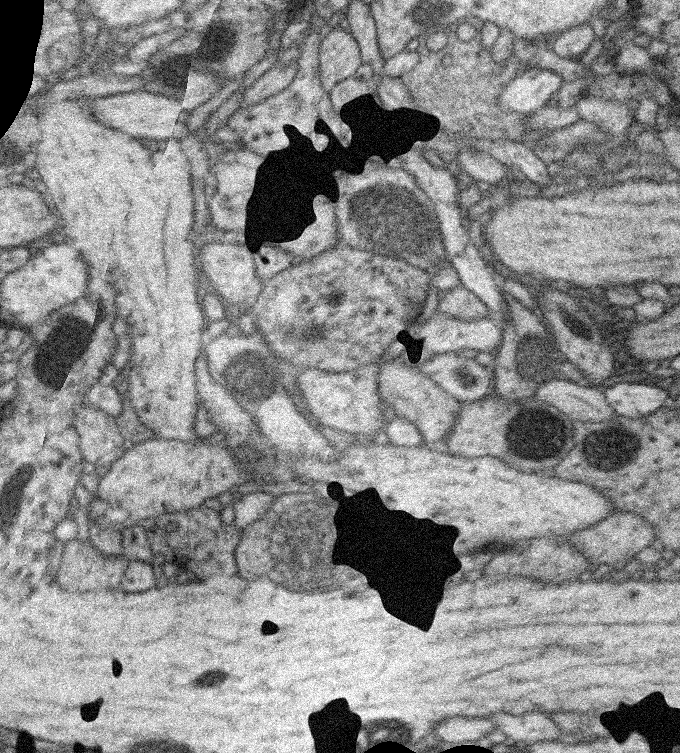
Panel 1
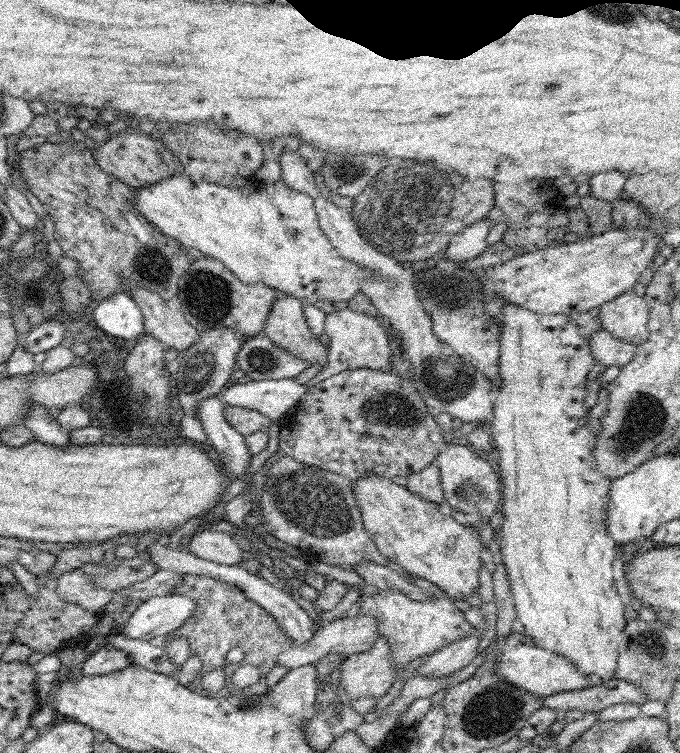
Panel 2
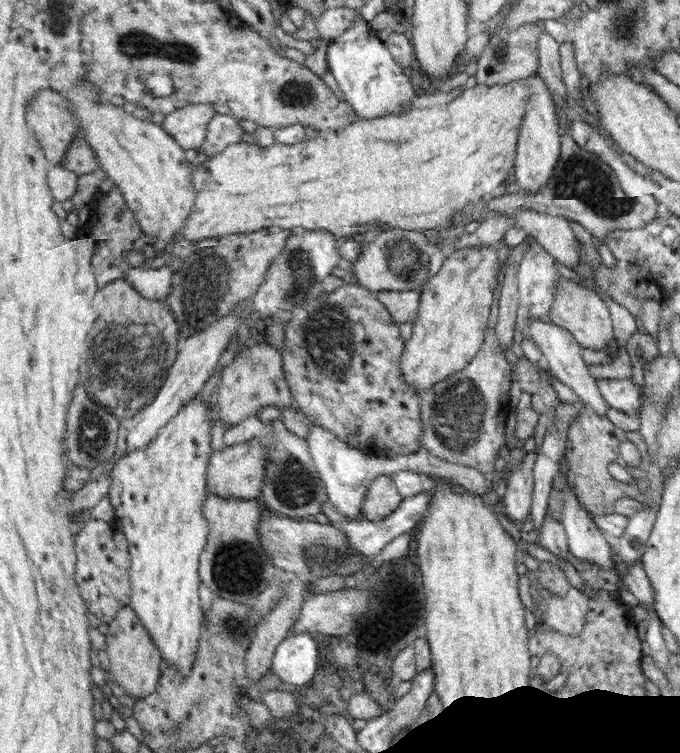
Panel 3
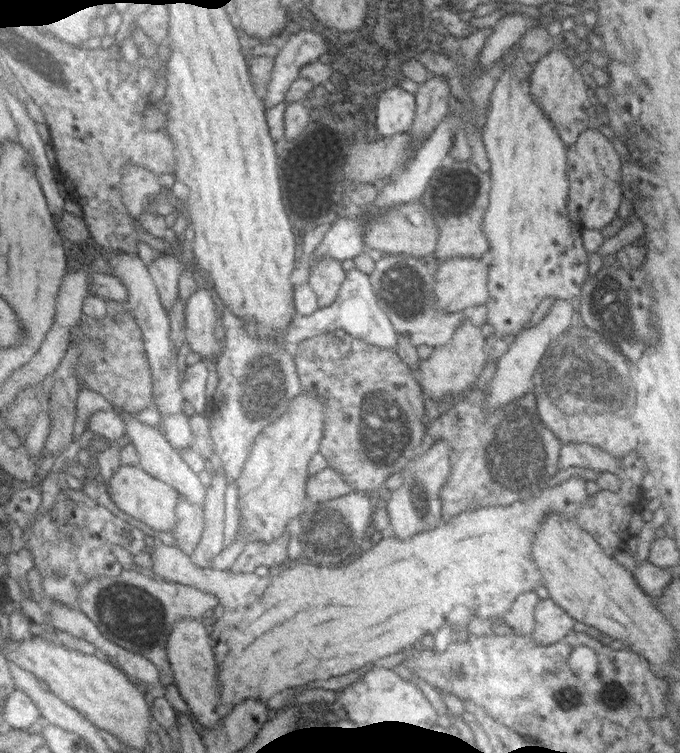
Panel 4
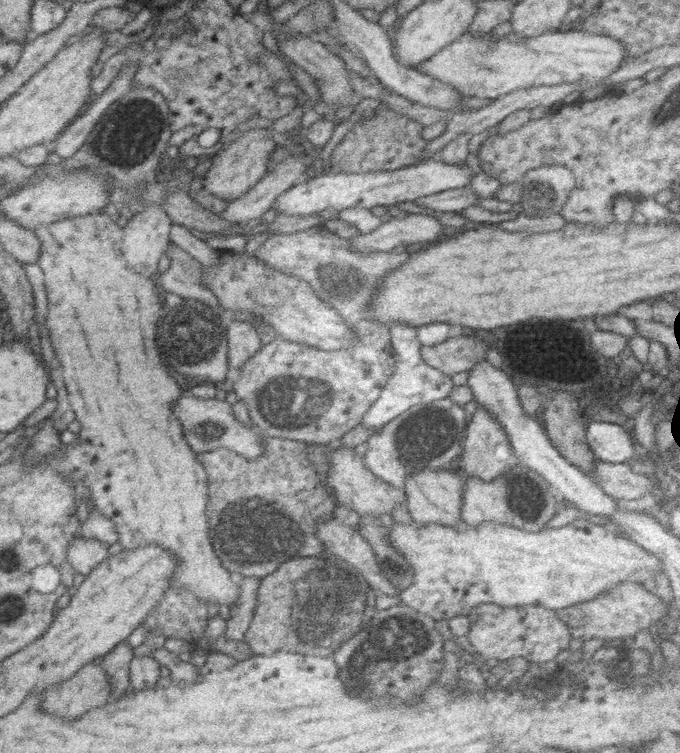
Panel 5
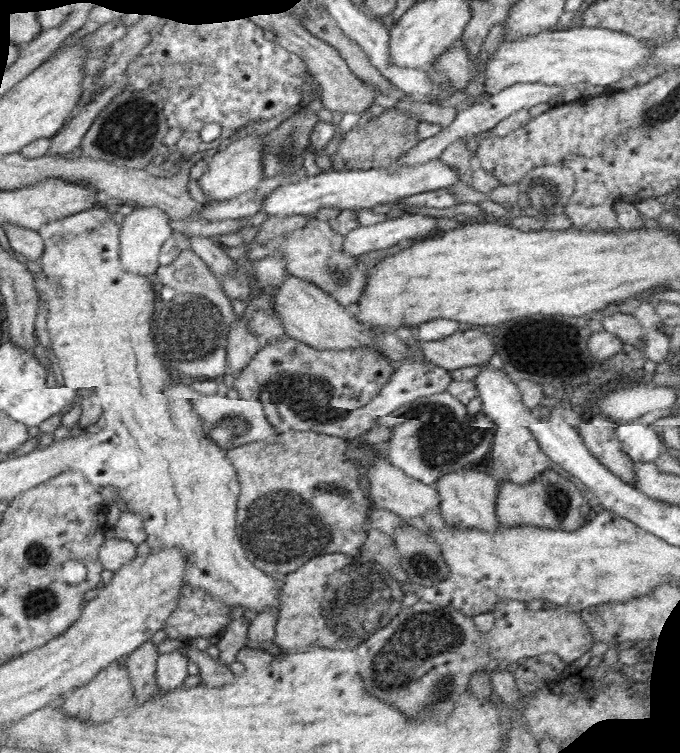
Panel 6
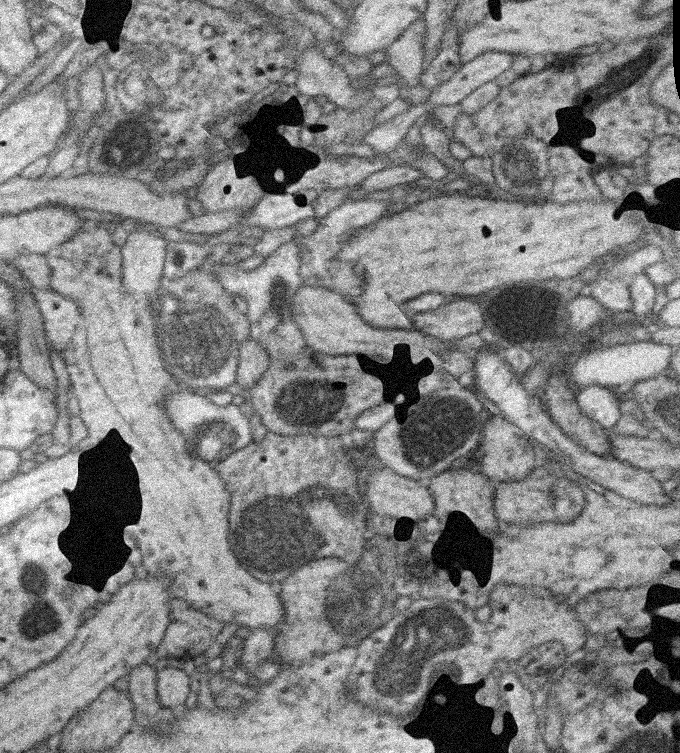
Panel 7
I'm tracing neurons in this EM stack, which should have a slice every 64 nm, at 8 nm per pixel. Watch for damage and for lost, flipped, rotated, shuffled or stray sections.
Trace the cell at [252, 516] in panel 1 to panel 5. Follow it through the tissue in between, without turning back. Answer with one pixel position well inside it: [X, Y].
[242, 615]

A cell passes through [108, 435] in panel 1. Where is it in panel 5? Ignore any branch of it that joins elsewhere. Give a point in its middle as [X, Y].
[85, 554]

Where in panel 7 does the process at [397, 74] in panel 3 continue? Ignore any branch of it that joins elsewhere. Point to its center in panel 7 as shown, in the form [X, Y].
[11, 416]

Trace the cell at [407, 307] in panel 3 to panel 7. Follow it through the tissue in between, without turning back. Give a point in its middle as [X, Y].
[253, 361]

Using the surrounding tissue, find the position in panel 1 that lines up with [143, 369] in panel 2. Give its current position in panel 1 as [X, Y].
[595, 359]

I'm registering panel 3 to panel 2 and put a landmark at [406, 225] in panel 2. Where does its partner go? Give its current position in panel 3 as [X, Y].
[142, 356]

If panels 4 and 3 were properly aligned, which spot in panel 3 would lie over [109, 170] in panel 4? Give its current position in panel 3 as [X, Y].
[588, 627]

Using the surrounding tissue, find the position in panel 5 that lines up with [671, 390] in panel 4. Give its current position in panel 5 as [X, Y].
[305, 690]

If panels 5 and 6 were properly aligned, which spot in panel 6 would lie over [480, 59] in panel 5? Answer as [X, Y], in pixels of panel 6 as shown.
[481, 56]

